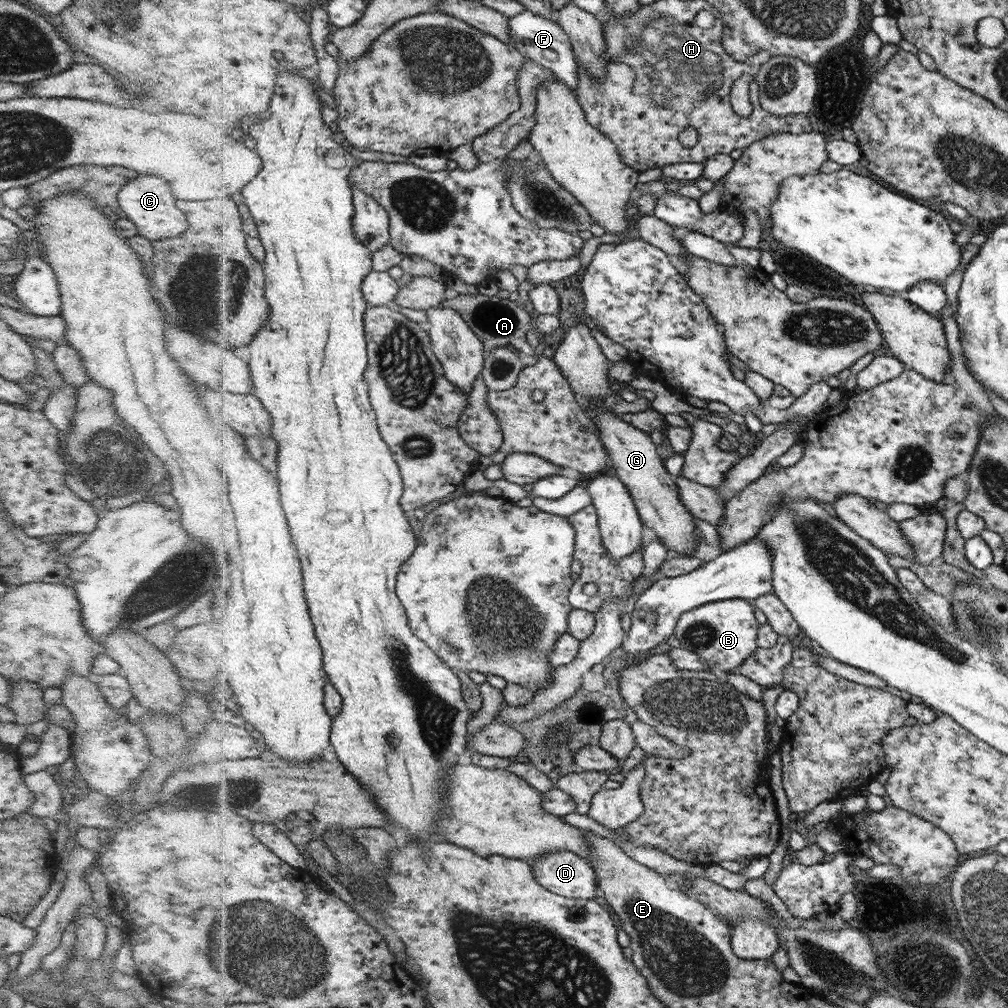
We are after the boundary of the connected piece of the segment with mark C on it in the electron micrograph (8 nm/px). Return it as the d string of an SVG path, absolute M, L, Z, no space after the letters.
M140 175L130 180L130 183L124 185L118 192L117 201L126 219L136 225L138 234L144 238L151 241L162 240L186 232L186 216L176 208L176 198L170 190L170 184L160 176Z

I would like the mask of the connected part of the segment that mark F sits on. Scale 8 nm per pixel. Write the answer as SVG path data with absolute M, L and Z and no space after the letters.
M525 10L516 16L509 17L509 35L513 38L513 44L525 55L525 58L532 58L534 62L549 67L556 78L563 80L576 94L578 62L573 45L569 41L569 35L565 33L564 27L556 19L544 18Z

